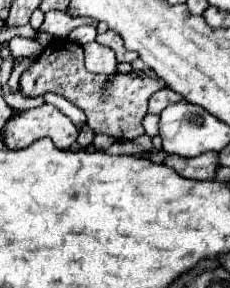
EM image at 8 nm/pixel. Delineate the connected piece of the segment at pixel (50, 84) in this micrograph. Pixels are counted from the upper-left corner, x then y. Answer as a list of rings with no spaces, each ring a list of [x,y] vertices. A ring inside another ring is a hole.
[[[70,39],[50,41],[42,55],[20,77],[20,91],[26,97],[42,97],[48,91],[62,95],[86,113],[88,125],[94,129],[94,133],[106,133],[116,139],[136,139],[144,135],[142,117],[146,115],[148,99],[162,87],[166,87],[166,83],[150,69],[132,71],[128,75],[114,73],[108,77],[88,73],[84,67],[82,47],[78,43],[72,43]]]

